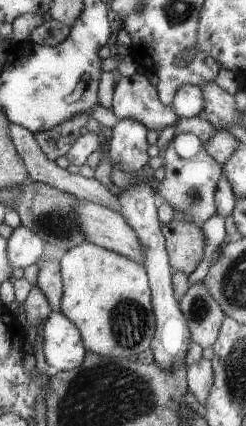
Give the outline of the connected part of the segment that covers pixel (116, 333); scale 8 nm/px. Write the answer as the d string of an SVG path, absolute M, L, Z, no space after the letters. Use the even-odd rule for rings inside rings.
M83 241L63 252L59 259L59 274L62 286L60 313L77 327L85 351L112 358L130 358L149 348L156 333L156 316L153 314L148 276L142 264Z

